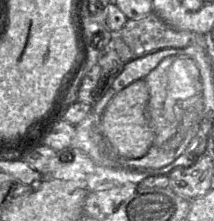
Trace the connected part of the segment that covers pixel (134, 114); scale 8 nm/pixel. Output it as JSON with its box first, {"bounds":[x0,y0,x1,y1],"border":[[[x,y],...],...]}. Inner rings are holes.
{"bounds":[101,79,153,159],"border":[[[144,79],[136,80],[115,94],[101,115],[101,134],[111,151],[120,159],[143,157],[153,142],[153,132],[147,120],[149,89]]]}

